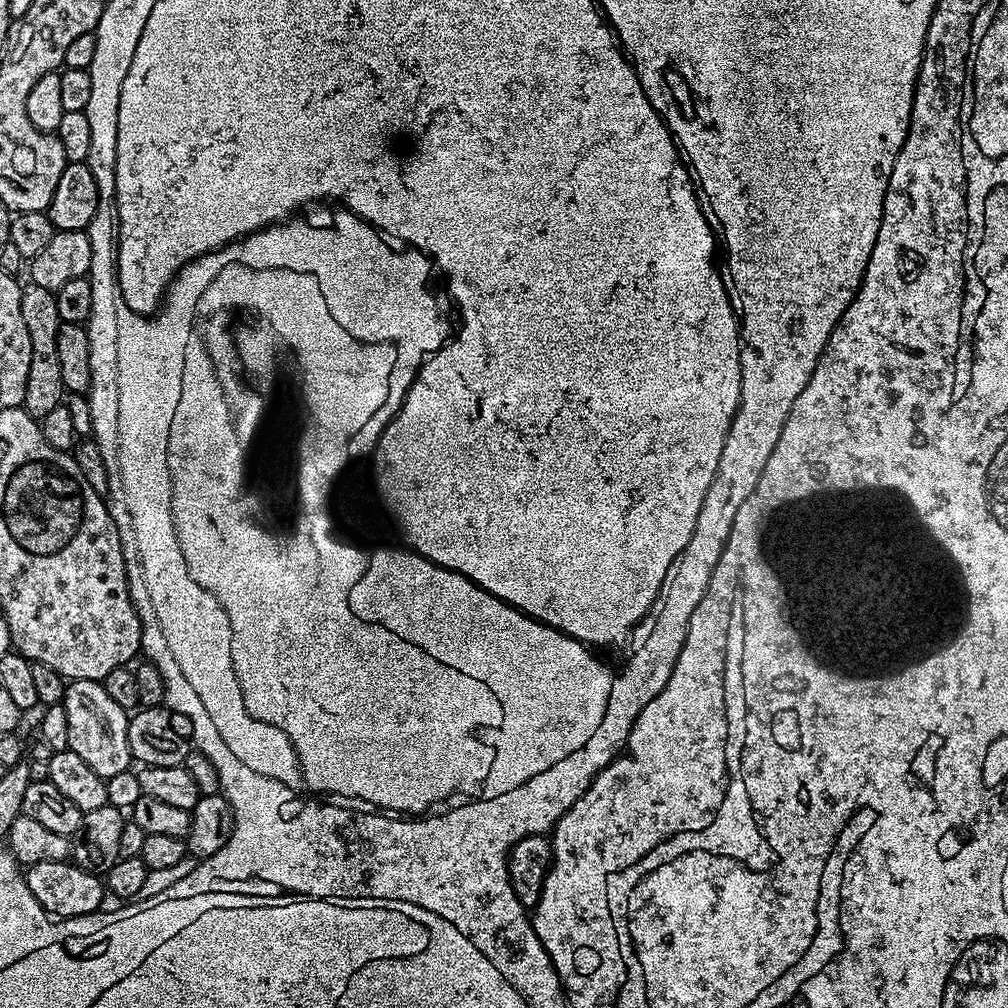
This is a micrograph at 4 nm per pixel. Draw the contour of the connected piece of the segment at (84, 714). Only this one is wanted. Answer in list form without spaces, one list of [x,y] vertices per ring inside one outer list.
[[[74,680],[63,689],[62,703],[68,727],[68,748],[94,774],[102,777],[122,774],[129,771],[133,763],[130,742],[128,741],[129,713],[110,694],[106,694],[103,683],[99,680]]]

